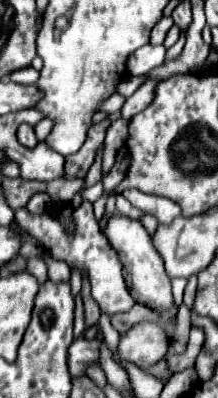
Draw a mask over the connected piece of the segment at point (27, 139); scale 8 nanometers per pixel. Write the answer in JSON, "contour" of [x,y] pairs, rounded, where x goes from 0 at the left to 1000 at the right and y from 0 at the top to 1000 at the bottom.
{"contour":[[[96,309],[96,324],[78,329],[78,349],[96,354],[96,364],[115,364],[124,374],[151,374],[170,364],[170,344],[151,334],[151,319],[124,309]]]}

